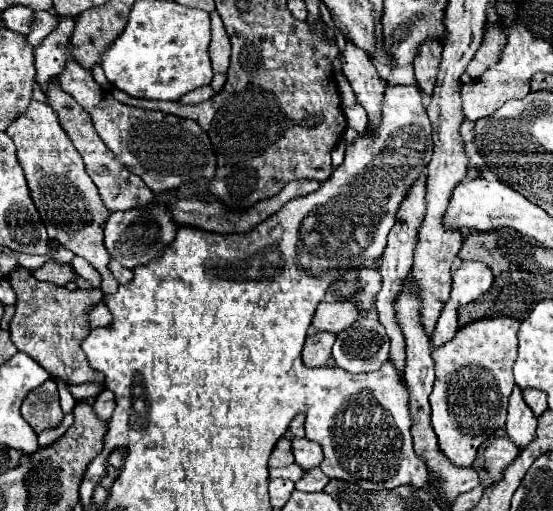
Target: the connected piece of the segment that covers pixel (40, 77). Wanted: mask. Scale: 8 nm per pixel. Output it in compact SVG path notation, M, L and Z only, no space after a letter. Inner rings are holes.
M61 17L61 23L59 27L47 35L43 39L43 43L33 51L35 53L35 69L37 69L37 75L35 75L35 81L41 85L41 89L45 91L49 83L53 83L53 79L57 79L67 63L67 43L69 43L69 37L73 33L73 27L75 27L75 21L69 19L69 17Z

